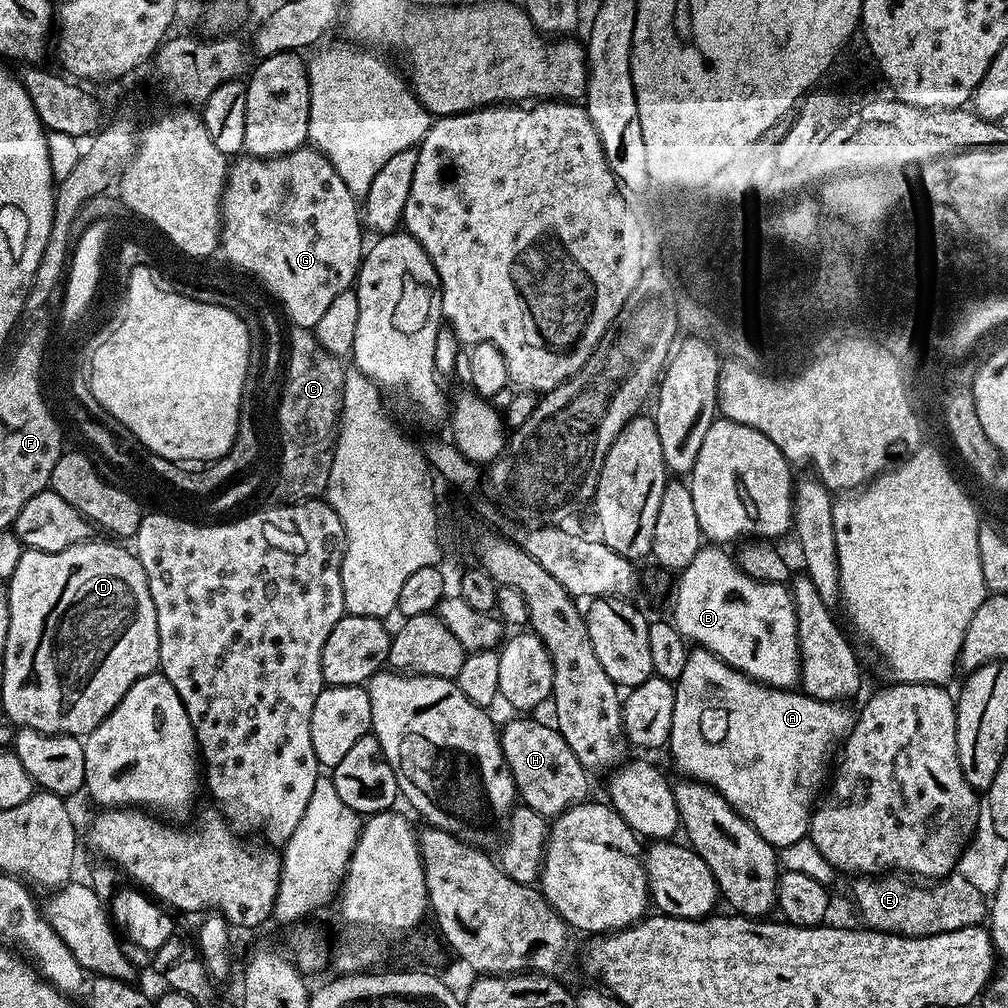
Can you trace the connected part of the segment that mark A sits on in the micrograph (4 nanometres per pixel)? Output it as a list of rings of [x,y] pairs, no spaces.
[[[699,646],[693,647],[687,653],[682,674],[674,683],[676,686],[674,715],[671,722],[668,751],[670,750],[675,766],[682,772],[680,774],[689,779],[697,780],[700,783],[709,784],[717,792],[720,792],[730,802],[732,808],[740,816],[750,821],[751,825],[758,830],[758,834],[765,838],[766,842],[770,842],[774,848],[778,850],[788,848],[794,842],[805,839],[808,833],[813,806],[817,801],[819,792],[827,781],[836,753],[841,749],[844,740],[853,728],[855,711],[853,709],[850,710],[848,708],[850,706],[841,701],[814,699],[800,690],[772,688],[767,684],[760,684],[742,674],[736,668],[731,667],[728,663],[722,662],[712,651],[706,651],[705,648]]]

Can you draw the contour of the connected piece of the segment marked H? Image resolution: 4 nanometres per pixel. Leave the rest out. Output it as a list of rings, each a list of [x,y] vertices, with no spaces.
[[[532,718],[516,719],[520,720],[510,721],[505,728],[503,725],[499,729],[499,734],[502,754],[506,758],[510,774],[516,783],[517,797],[527,808],[538,810],[538,814],[542,814],[546,818],[558,817],[567,808],[585,803],[589,799],[588,779],[590,779],[590,773],[582,766],[582,762],[578,762],[578,758],[574,758],[574,750],[570,750],[570,746],[566,746],[566,738],[562,738],[562,734],[551,723],[543,724],[540,720],[528,720]]]

